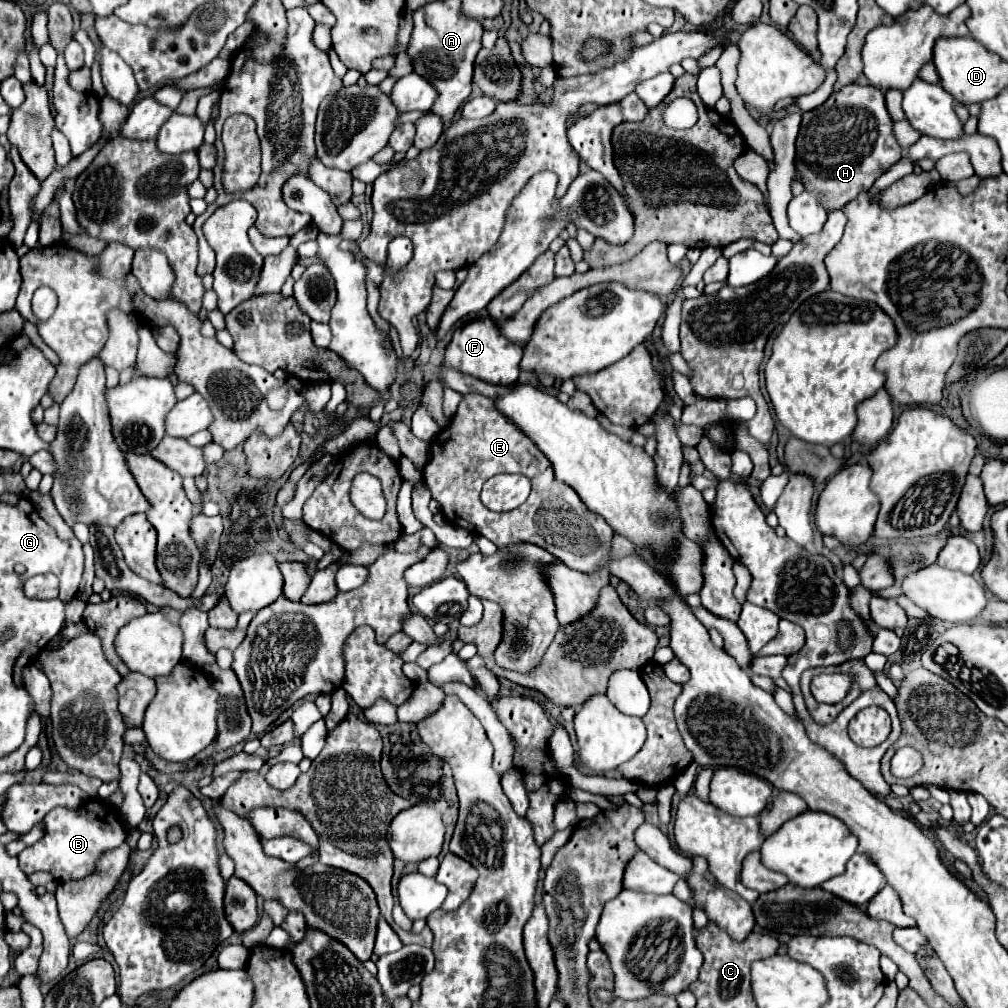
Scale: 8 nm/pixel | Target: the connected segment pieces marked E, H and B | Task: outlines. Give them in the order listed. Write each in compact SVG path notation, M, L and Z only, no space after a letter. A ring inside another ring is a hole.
M463 395L449 427L431 443L423 479L451 525L483 535L497 547L533 543L567 567L583 573L593 573L601 565L599 559L605 561L609 557L613 529L599 515L591 513L569 485L555 479L549 459L517 425L501 417L495 401L485 395ZM497 473L521 473L531 481L531 495L511 513L495 513L479 499L483 483Z
M845 85L813 111L803 113L797 135L795 169L805 191L819 197L827 211L853 201L893 165L903 153L893 137L893 121L885 109L885 97L879 89L867 85Z
M89 799L81 809L51 809L45 815L47 821L47 835L39 839L35 845L25 847L17 859L25 873L35 871L47 871L57 881L79 881L89 875L93 875L97 861L105 851L117 849L125 837L127 831L121 825L119 813L113 805L99 799Z

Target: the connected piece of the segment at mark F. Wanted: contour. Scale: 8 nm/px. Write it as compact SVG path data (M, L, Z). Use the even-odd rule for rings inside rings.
M491 317L475 319L467 323L461 329L455 329L451 343L445 349L443 365L453 367L465 375L477 377L481 381L493 383L493 385L513 385L519 377L519 361L521 361L523 349L519 345L513 345L507 341L499 329L493 325Z

